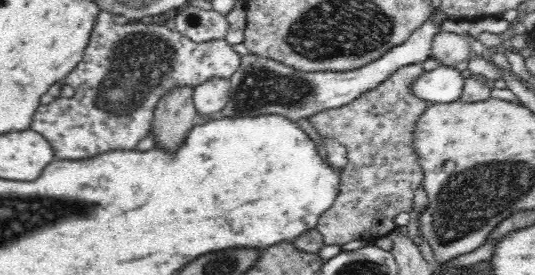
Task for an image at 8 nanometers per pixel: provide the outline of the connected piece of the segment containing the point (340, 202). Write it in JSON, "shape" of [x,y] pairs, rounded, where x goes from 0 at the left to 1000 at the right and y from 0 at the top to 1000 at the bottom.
{"shape":[[[774,229],[774,236],[755,236],[755,247],[742,255],[731,280],[718,295],[712,309],[707,309],[699,327],[680,335],[671,360],[643,382],[641,389],[630,396],[617,396],[613,404],[602,404],[600,411],[591,411],[591,418],[583,418],[574,425],[576,440],[583,447],[587,469],[598,487],[598,495],[606,495],[617,505],[624,505],[624,513],[632,513],[636,527],[641,527],[649,549],[649,600],[636,629],[636,673],[634,673],[634,705],[626,716],[624,742],[619,760],[613,760],[607,775],[598,782],[598,804],[593,811],[591,833],[598,851],[602,851],[602,865],[606,865],[606,891],[636,891],[639,895],[643,884],[650,884],[650,876],[669,876],[671,873],[692,873],[697,876],[710,862],[725,858],[725,847],[733,844],[736,825],[742,825],[736,796],[750,775],[764,775],[774,753],[774,702],[778,702],[778,687],[781,680],[791,680],[789,665],[793,665],[793,647],[789,647],[789,604],[785,604],[785,589],[781,589],[781,564],[774,556],[776,538],[772,535],[776,458],[781,425],[789,422],[802,389],[804,375],[796,371],[793,360],[781,356],[774,335],[770,335],[772,305],[778,298],[778,287],[783,287],[794,258],[789,244],[789,233]]]}

